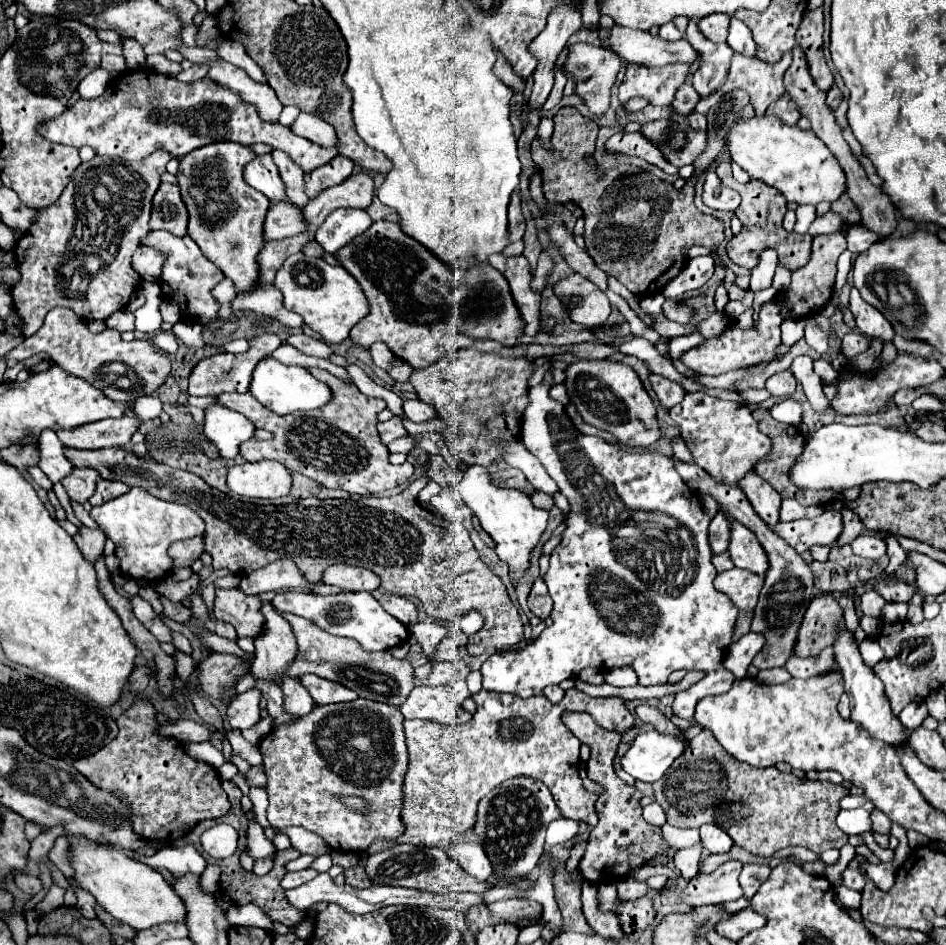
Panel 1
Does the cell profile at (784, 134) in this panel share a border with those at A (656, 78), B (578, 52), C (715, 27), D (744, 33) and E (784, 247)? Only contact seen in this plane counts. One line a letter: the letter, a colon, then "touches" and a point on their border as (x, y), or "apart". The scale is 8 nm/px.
A: apart
B: apart
C: apart
D: apart
E: touches (770, 186)

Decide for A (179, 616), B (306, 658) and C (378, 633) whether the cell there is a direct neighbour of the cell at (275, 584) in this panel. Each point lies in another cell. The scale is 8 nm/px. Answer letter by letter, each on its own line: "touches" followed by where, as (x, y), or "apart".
A: apart
B: apart
C: touches (326, 594)

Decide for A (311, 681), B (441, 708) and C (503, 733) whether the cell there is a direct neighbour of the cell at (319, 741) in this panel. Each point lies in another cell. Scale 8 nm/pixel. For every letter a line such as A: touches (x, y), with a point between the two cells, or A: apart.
A: touches (336, 702)
B: touches (401, 713)
C: touches (401, 791)

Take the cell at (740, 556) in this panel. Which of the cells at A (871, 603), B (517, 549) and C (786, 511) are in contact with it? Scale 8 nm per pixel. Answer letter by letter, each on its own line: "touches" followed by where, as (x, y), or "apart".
A: apart
B: apart
C: apart

